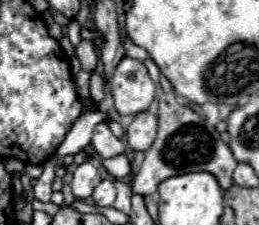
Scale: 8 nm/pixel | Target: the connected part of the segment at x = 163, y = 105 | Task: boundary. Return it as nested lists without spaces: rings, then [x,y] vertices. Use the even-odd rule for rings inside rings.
[[[164,75],[154,77],[154,83],[156,83],[156,97],[160,101],[158,137],[156,137],[154,145],[146,151],[146,159],[134,177],[132,191],[140,193],[140,195],[152,195],[164,179],[192,173],[192,171],[212,173],[216,177],[216,181],[220,183],[222,191],[230,191],[230,187],[234,183],[232,173],[238,165],[230,147],[220,139],[220,133],[214,127],[206,125],[206,121],[200,115],[196,115],[190,107],[176,103],[176,93]]]

